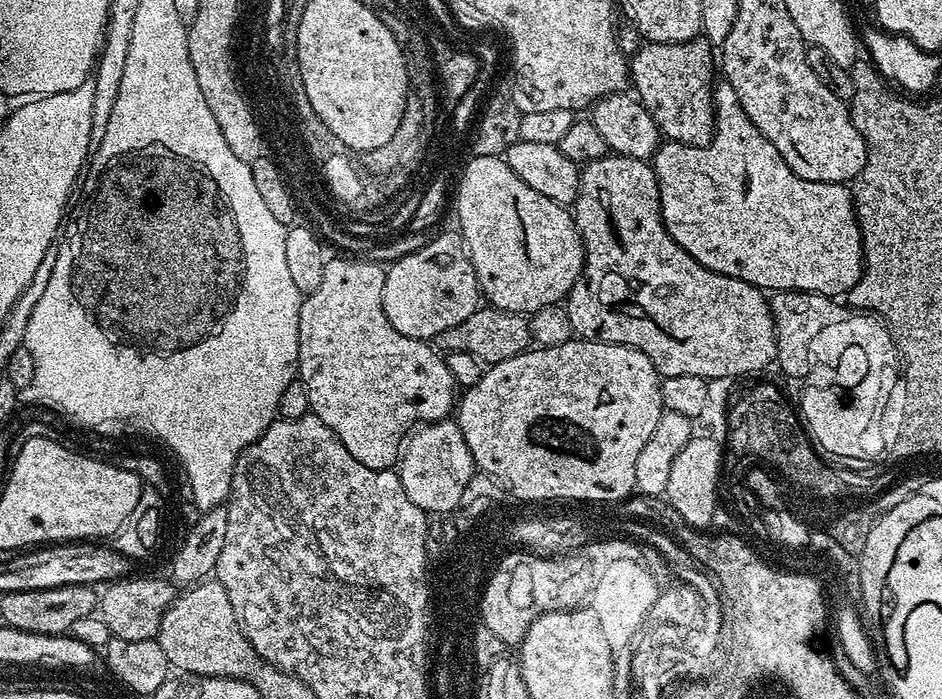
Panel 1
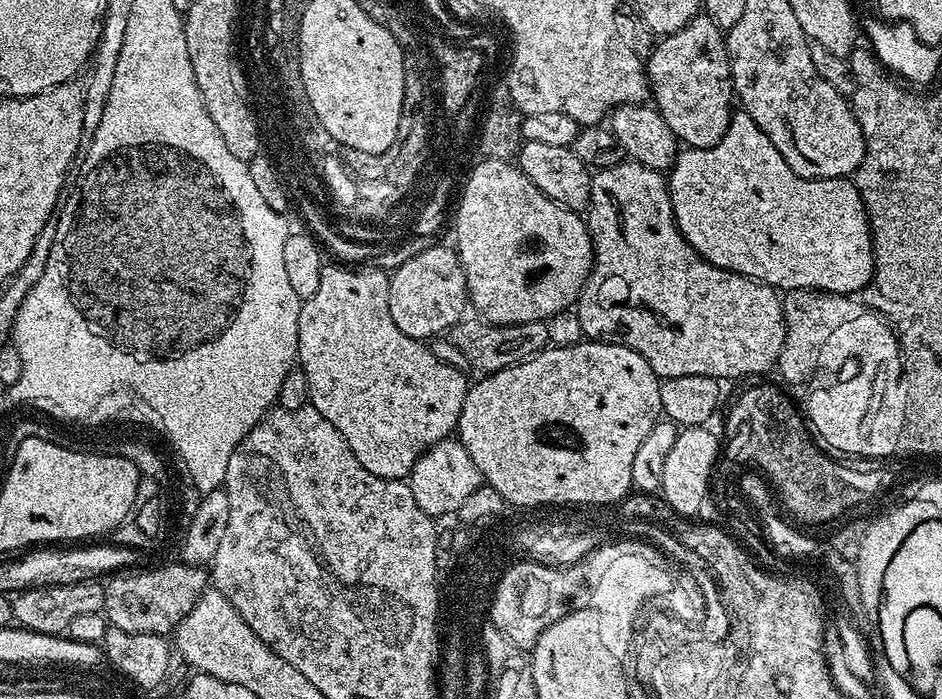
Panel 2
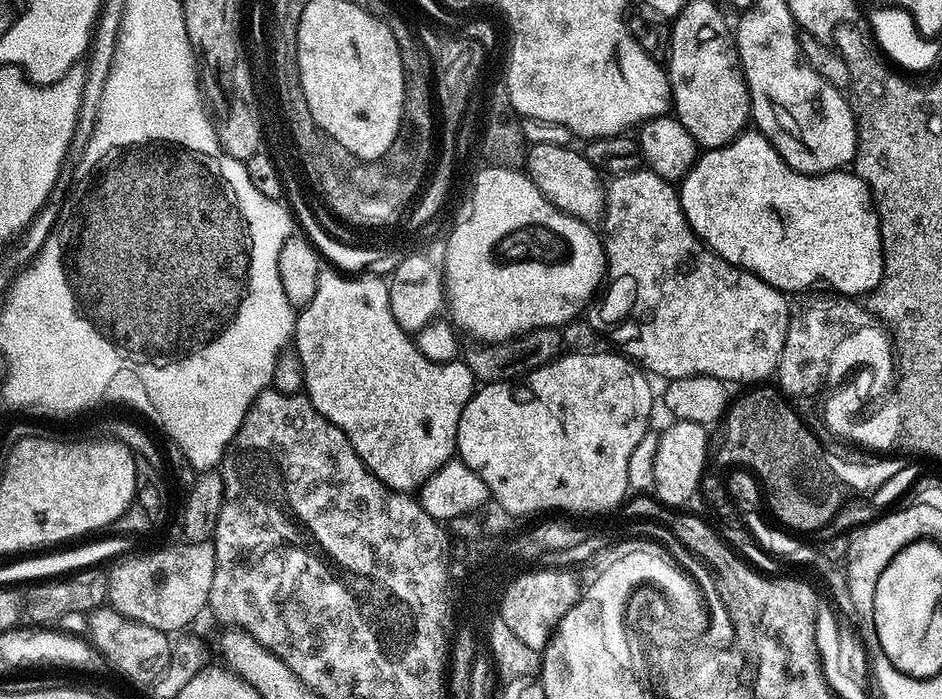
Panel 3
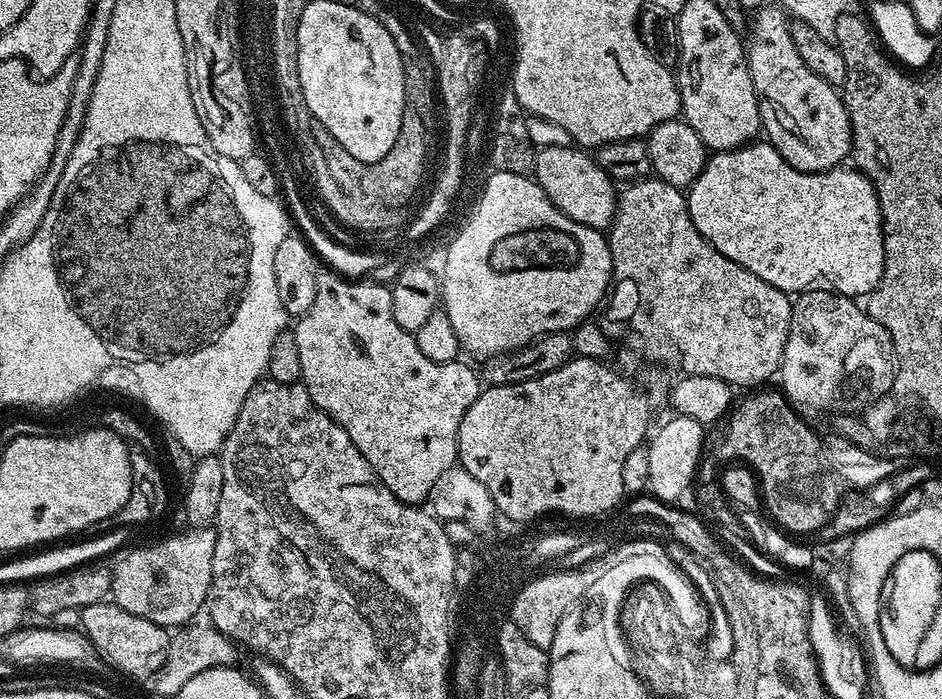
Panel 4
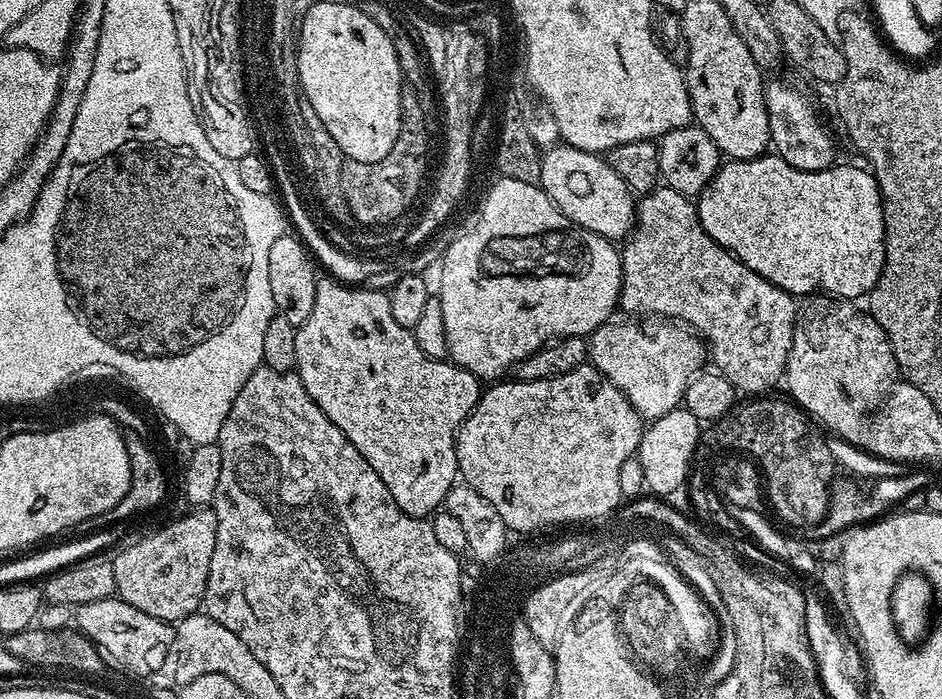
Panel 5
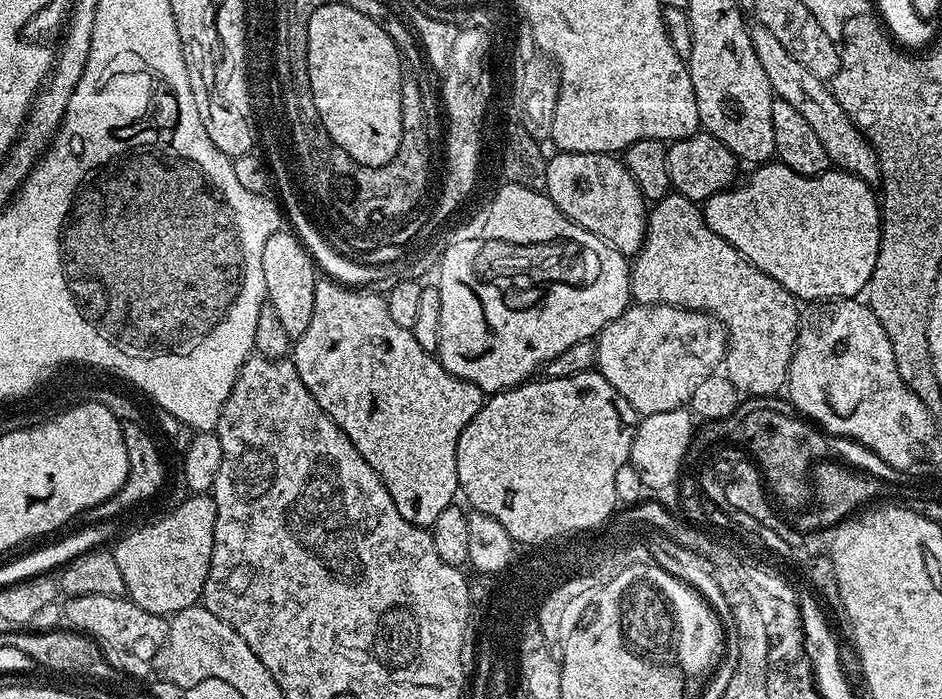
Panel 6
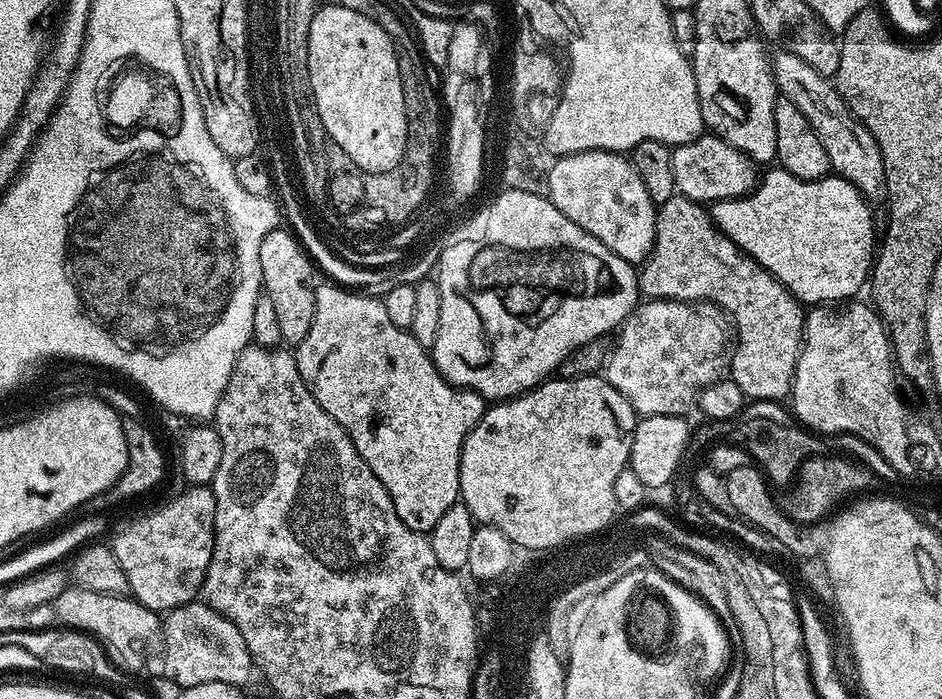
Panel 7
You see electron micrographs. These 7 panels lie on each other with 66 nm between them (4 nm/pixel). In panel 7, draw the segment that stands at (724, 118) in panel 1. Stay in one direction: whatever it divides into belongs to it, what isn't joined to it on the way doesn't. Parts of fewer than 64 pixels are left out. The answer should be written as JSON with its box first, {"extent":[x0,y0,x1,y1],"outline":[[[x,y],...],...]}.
{"extent":[710,166,877,306],"outline":[[[776,166],[768,171],[772,170],[765,176],[763,173],[762,179],[748,195],[715,201],[710,208],[712,221],[722,234],[726,234],[726,238],[730,238],[730,242],[734,242],[734,246],[757,260],[805,305],[819,306],[855,297],[863,284],[865,287],[874,263],[874,241],[877,236],[872,229],[869,201],[850,181],[835,174],[823,176],[820,180],[800,180],[785,168]]]}

